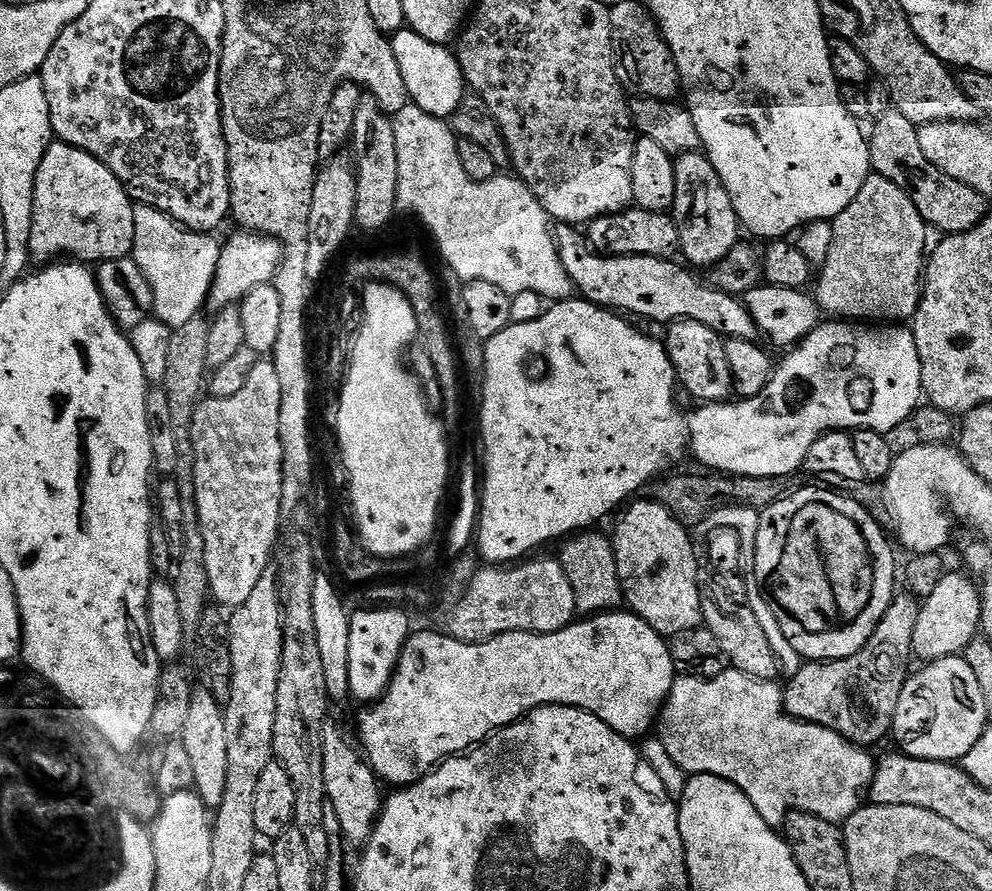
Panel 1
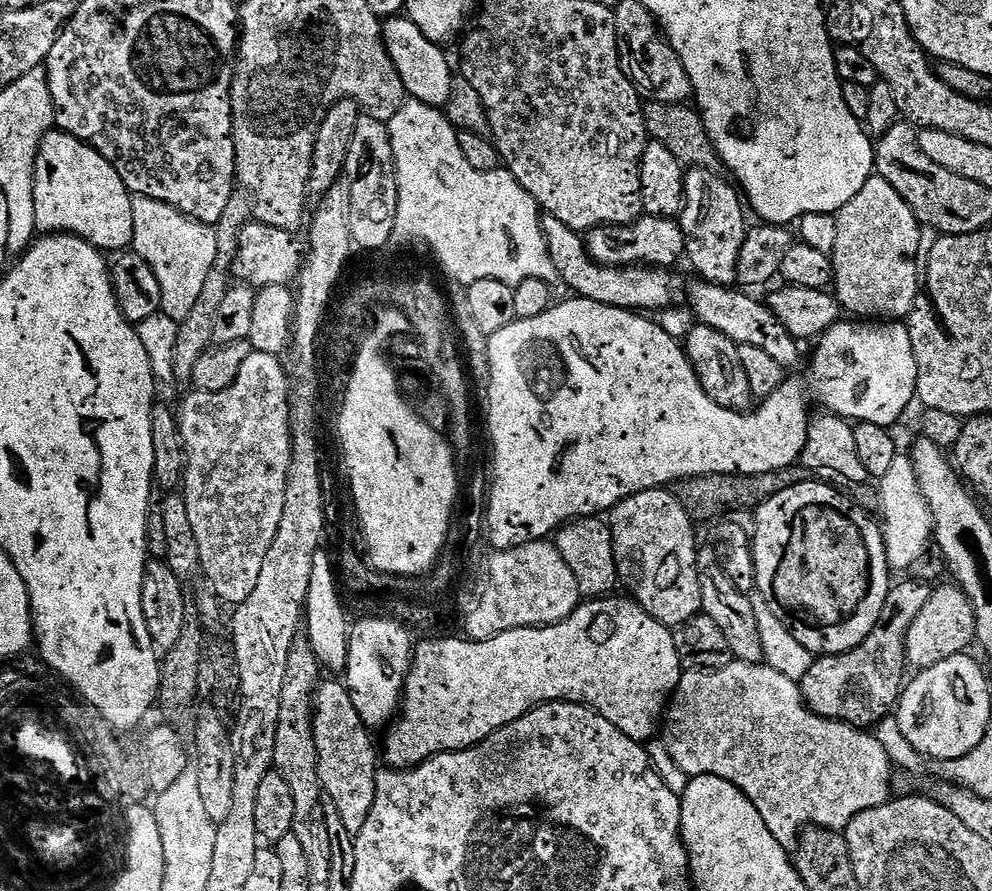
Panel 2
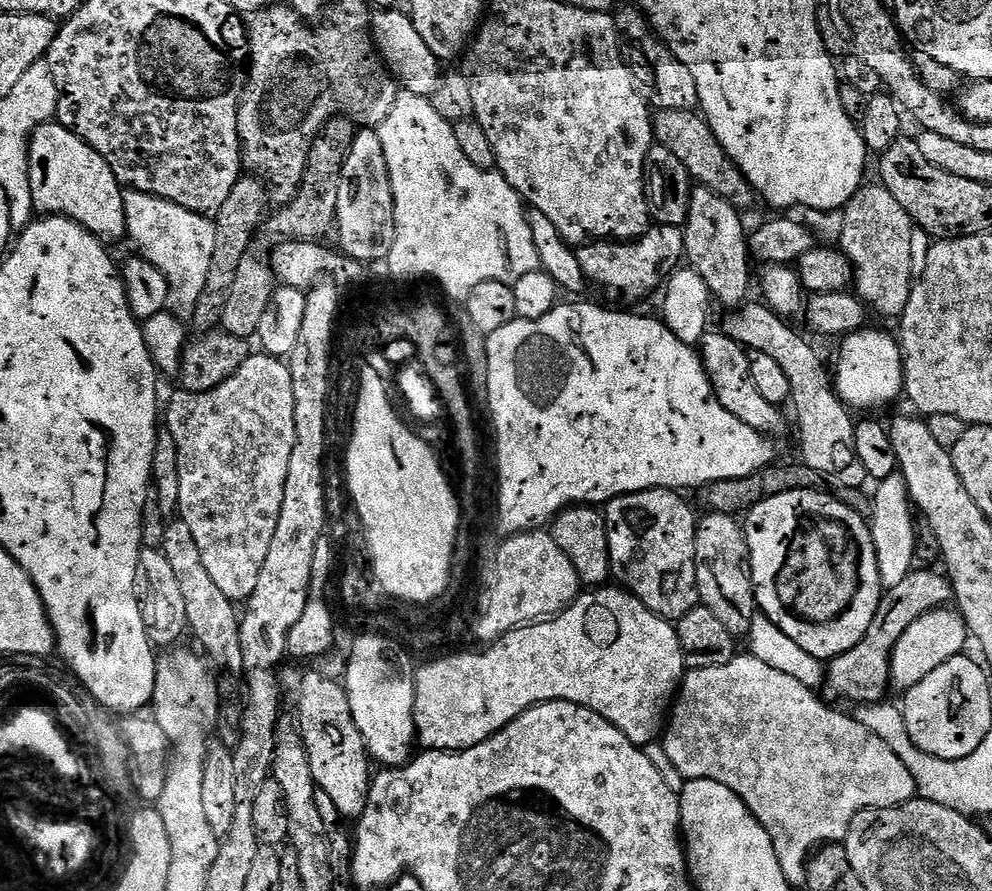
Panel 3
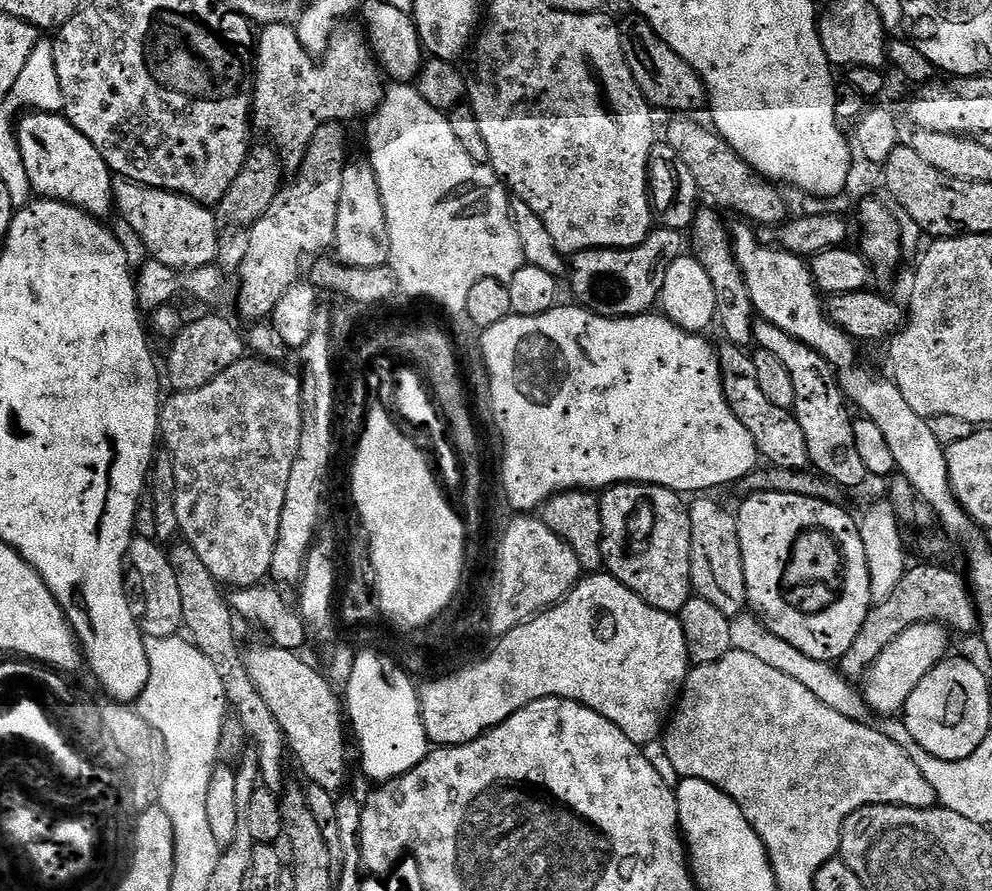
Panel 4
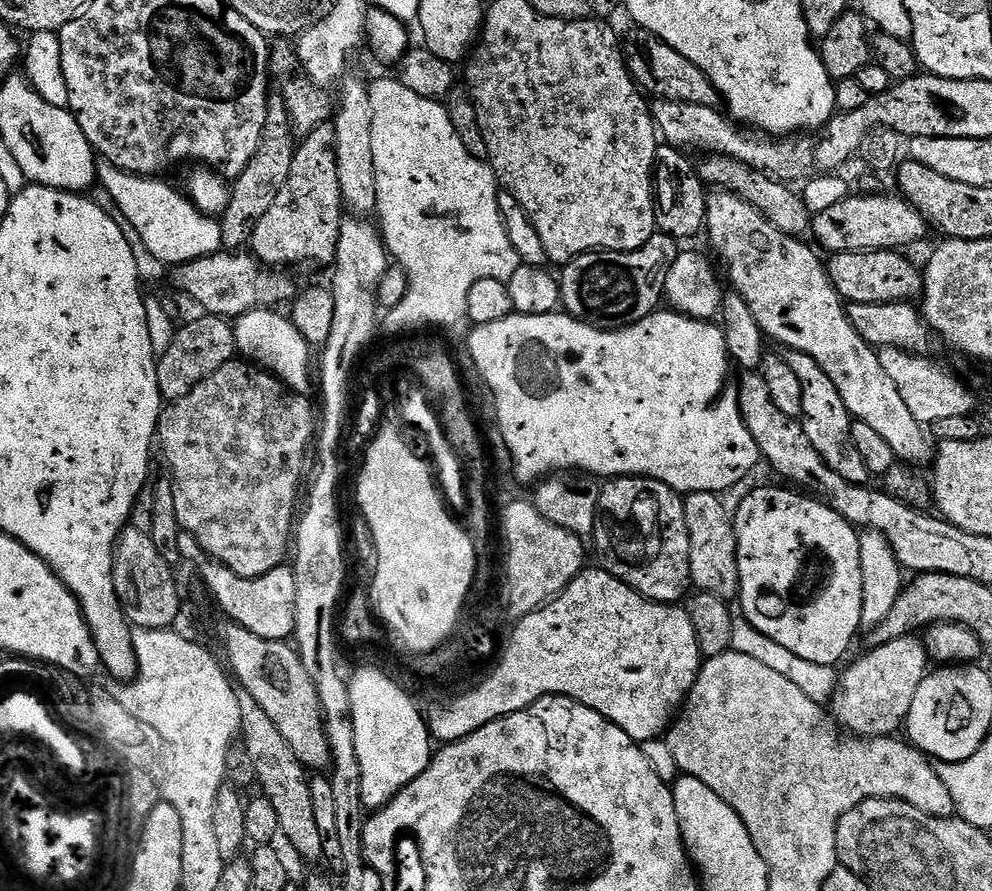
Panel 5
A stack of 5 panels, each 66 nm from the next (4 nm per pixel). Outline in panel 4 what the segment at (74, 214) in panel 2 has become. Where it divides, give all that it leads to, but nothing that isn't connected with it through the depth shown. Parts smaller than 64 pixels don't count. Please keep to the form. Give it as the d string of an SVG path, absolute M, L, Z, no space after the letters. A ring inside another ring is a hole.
M29 111L21 115L16 141L26 166L26 174L30 174L32 191L37 197L72 204L97 218L104 218L108 211L113 211L114 173L106 166L102 154L94 150L90 138L78 131L63 114Z

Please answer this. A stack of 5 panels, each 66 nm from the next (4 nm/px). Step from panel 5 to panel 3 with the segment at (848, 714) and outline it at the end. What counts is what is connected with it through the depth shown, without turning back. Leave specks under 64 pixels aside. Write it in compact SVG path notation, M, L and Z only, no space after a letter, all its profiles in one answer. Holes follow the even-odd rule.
M945 606L922 614L922 618L918 618L918 622L913 622L910 630L906 630L902 638L898 638L898 646L894 646L891 687L907 690L918 686L918 682L922 682L926 674L938 670L942 662L950 662L950 658L961 655L967 649L964 648L967 644L970 644L970 633L959 611Z

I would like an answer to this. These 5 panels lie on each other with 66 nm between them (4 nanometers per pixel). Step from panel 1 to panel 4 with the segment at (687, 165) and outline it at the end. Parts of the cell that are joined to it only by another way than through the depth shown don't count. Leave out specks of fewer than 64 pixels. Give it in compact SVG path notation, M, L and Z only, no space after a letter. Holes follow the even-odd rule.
M701 207L696 213L696 221L690 229L690 248L694 257L702 264L711 279L711 285L717 294L716 320L718 328L724 331L723 339L730 344L736 344L739 348L747 349L748 343L753 343L758 319L756 307L750 298L750 290L746 290L746 278L736 261L736 255L732 249L732 237L729 229L724 228L724 220L721 213L715 207Z

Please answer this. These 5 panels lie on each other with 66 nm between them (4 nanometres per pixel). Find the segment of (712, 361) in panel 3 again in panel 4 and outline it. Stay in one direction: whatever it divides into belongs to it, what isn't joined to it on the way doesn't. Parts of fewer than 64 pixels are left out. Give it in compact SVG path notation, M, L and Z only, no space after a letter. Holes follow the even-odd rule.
M721 343L718 348L720 357L720 373L724 383L726 402L730 410L750 430L750 434L756 439L756 451L761 457L764 456L773 468L785 468L786 470L807 469L810 461L806 450L806 434L802 434L802 426L798 426L795 415L789 409L779 408L771 404L766 394L758 384L752 352L739 348L736 344Z

